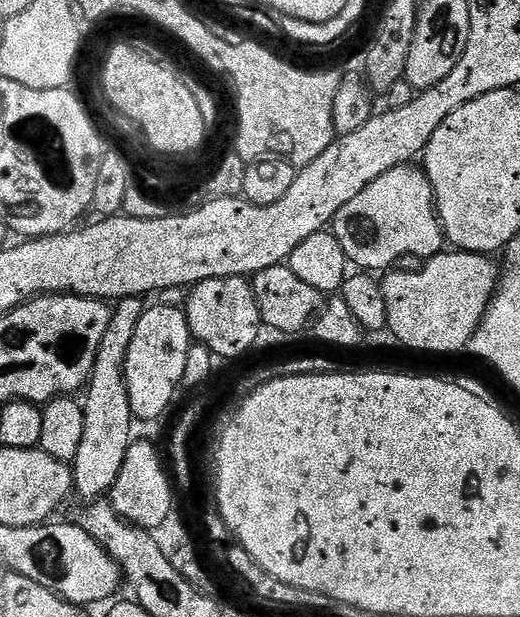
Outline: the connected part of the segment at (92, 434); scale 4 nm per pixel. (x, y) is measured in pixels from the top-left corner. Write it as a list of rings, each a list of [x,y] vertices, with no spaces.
[[[141,298],[120,299],[112,307],[111,324],[107,324],[107,332],[99,342],[95,368],[84,391],[85,398],[83,397],[83,441],[71,464],[73,489],[78,495],[81,493],[85,500],[104,499],[112,490],[119,476],[119,468],[123,468],[127,448],[134,437],[135,419],[131,412],[131,400],[127,396],[125,361],[127,348],[131,348],[131,339],[135,336],[135,326],[139,324],[139,320],[143,320],[145,309],[146,303]]]

